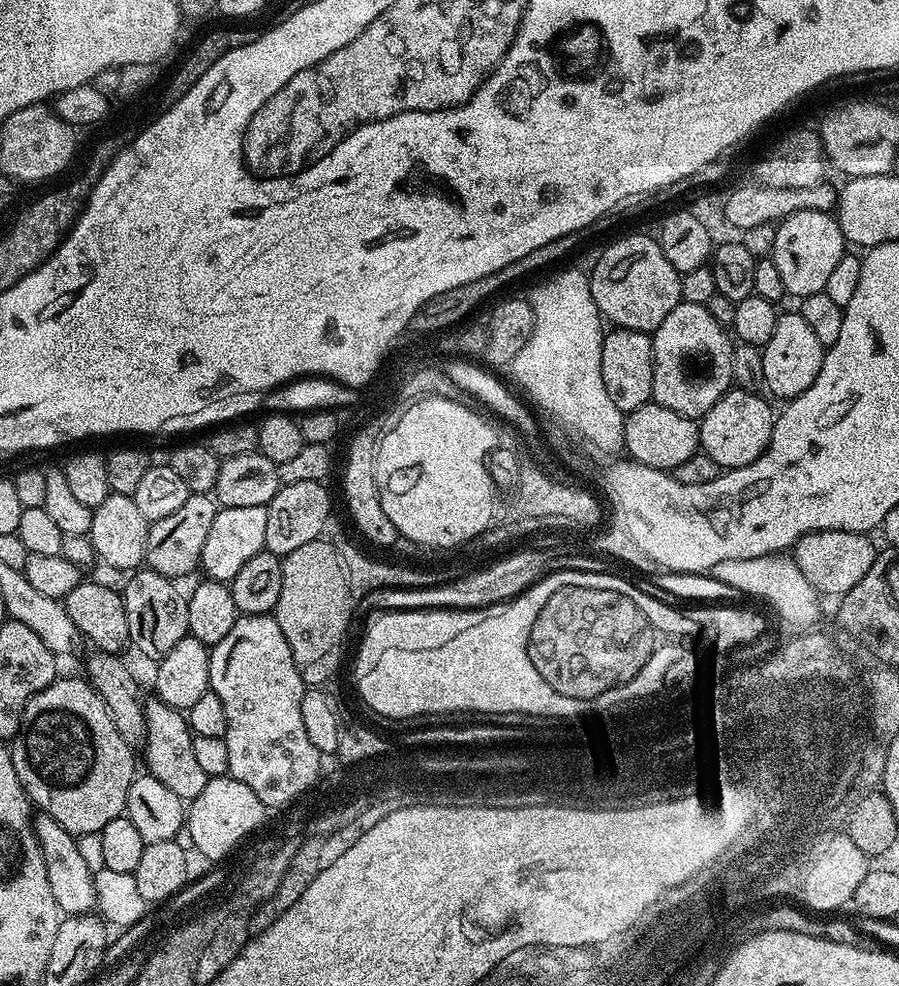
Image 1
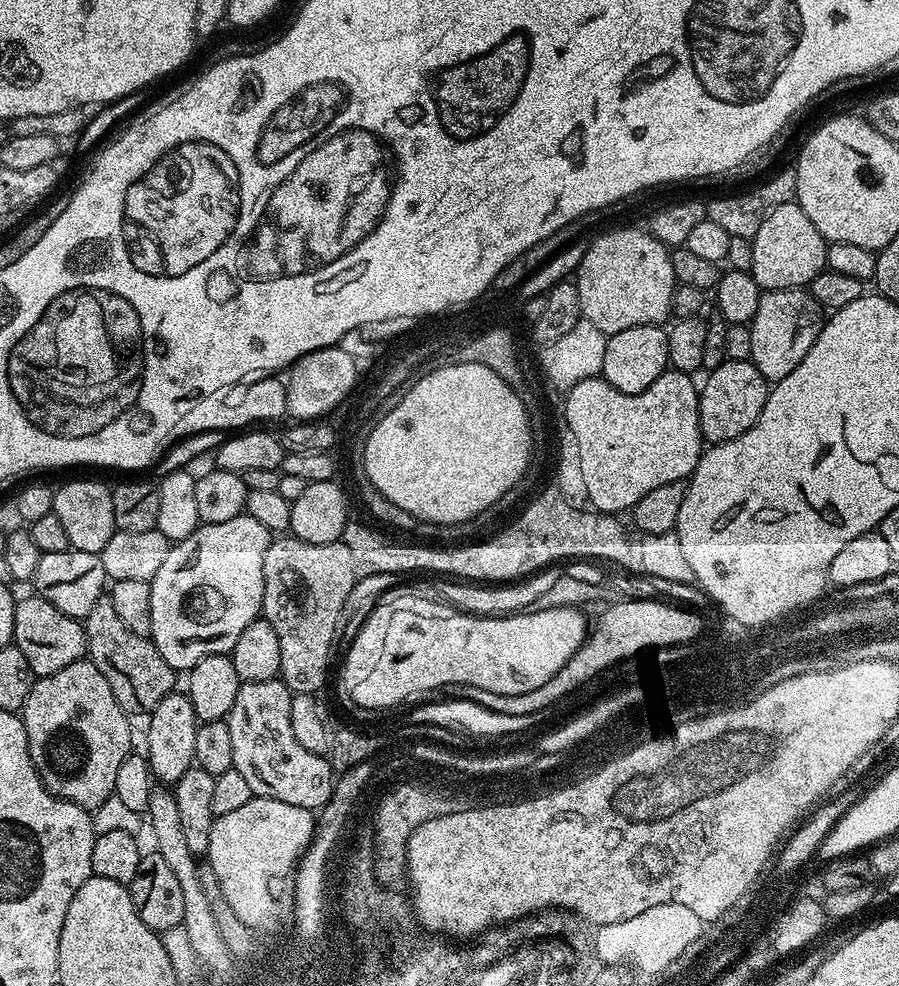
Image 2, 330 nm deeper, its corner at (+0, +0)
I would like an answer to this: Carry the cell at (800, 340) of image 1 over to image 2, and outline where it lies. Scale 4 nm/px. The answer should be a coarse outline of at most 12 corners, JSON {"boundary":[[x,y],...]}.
{"boundary":[[804,288],[765,291],[752,365],[770,382],[810,354],[825,313]]}

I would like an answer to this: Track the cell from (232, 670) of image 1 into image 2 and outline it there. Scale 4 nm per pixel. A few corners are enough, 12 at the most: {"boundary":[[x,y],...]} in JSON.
{"boundary":[[279,678],[241,683],[226,717],[253,796],[320,810],[328,756],[298,746]]}

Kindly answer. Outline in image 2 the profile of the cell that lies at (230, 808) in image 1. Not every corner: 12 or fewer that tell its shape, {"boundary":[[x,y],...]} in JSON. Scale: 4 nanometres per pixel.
{"boundary":[[265,796],[213,819],[207,867],[255,933],[291,921],[309,809]]}

